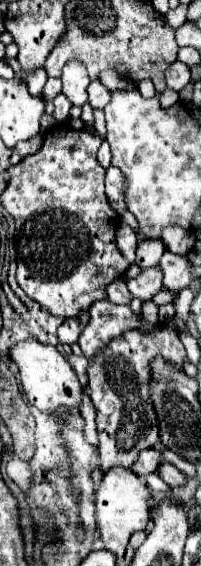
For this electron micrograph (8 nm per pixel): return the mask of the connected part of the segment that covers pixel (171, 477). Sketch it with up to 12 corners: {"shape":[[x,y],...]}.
{"shape":[[160,463],[158,473],[168,485],[184,483],[184,473],[174,465]]}

